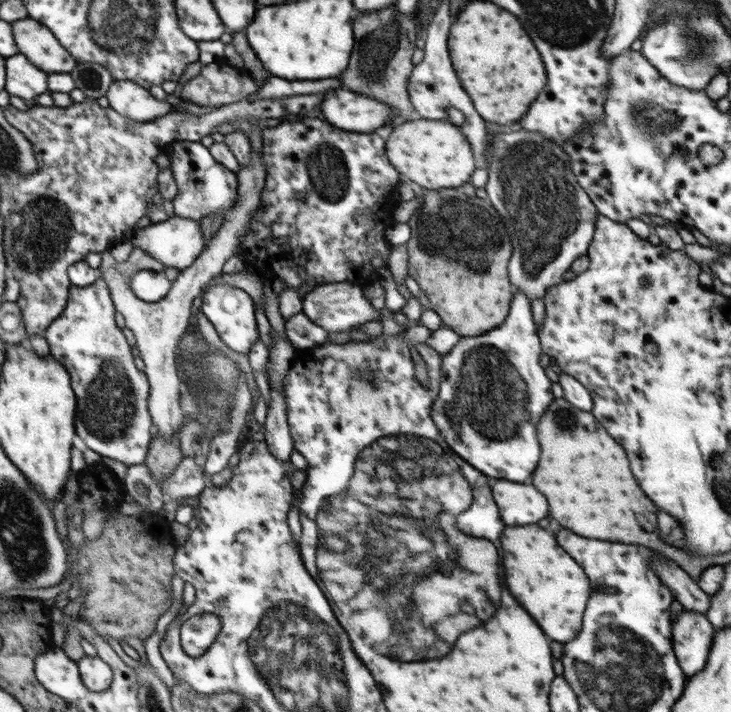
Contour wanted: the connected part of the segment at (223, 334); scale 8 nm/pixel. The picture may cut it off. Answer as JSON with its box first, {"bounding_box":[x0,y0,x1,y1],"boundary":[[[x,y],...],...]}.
{"bounding_box":[201,284,260,355],"boundary":[[[214,284],[202,294],[201,312],[210,320],[222,342],[230,349],[248,355],[250,347],[256,343],[260,334],[255,316],[254,302],[250,295],[240,288],[228,284]]]}

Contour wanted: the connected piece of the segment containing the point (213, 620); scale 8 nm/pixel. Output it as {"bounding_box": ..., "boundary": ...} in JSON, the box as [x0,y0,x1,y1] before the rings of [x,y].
{"bounding_box":[181,614,222,657],"boundary":[[[200,614],[189,618],[181,626],[181,644],[188,656],[198,657],[214,643],[218,631],[222,628],[216,614]]]}

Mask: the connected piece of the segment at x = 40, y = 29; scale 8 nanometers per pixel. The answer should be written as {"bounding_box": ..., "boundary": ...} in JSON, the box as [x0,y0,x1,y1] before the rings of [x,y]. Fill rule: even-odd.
{"bounding_box":[11,17,78,76],"boundary":[[[28,17],[11,22],[11,25],[19,52],[49,76],[54,72],[69,73],[78,64],[71,51],[43,23]]]}

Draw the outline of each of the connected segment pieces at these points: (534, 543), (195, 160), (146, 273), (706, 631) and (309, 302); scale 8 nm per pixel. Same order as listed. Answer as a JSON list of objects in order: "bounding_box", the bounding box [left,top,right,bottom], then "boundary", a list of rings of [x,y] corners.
[{"bounding_box":[502,526,590,642],"boundary":[[[512,526],[502,532],[502,566],[506,566],[506,586],[510,594],[532,614],[544,634],[556,642],[576,638],[582,626],[590,582],[582,568],[562,550],[552,534],[532,526]]]},{"bounding_box":[165,141,237,221],"boundary":[[[174,141],[165,149],[169,155],[177,195],[172,199],[174,214],[180,218],[200,221],[210,214],[227,214],[236,204],[237,176],[216,162],[210,150],[199,142]]]},{"bounding_box":[129,270,171,302],"boundary":[[[138,270],[129,279],[129,288],[144,302],[158,302],[168,294],[171,282],[164,271]]]},{"bounding_box":[672,611,715,680],"boundary":[[[682,611],[672,622],[672,644],[676,658],[688,680],[707,663],[715,629],[706,614]]]},{"bounding_box":[301,282,382,334],"boundary":[[[350,282],[328,283],[314,287],[301,299],[303,313],[316,325],[326,329],[328,334],[343,330],[358,330],[371,320],[382,322],[380,312],[372,307],[362,291],[363,285]]]}]

